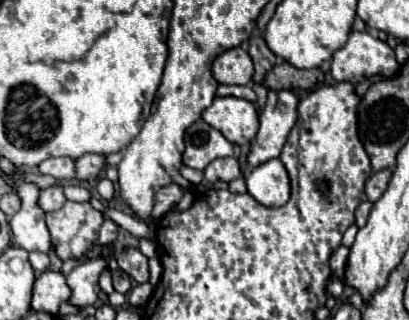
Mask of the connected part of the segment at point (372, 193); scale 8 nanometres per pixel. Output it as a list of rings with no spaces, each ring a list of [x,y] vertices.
[[[385,168],[383,172],[375,172],[375,174],[367,180],[365,192],[367,192],[367,198],[369,198],[371,202],[377,202],[377,200],[383,196],[383,192],[385,192],[389,180],[391,180],[391,174],[393,174],[393,172],[391,172],[389,168]]]

